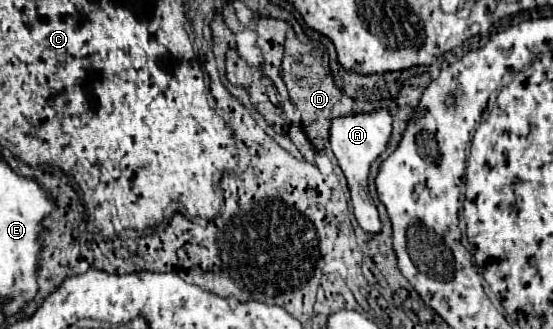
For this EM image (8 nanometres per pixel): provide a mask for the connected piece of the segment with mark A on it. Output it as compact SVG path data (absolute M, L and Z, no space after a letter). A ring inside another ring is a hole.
M381 107L381 109L373 109L369 113L353 113L353 115L335 117L335 121L331 121L329 133L331 133L331 137L329 137L331 149L339 161L339 167L343 169L343 175L345 175L349 191L351 191L351 203L353 203L355 219L363 231L379 233L381 221L377 215L377 207L375 207L375 203L367 191L367 177L369 177L371 163L379 157L379 153L383 153L383 149L389 141L391 113L389 113L389 109Z

